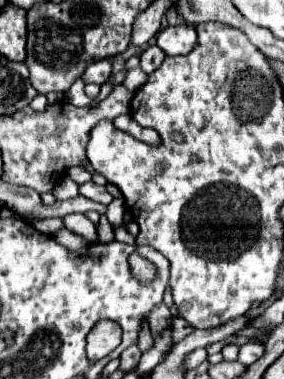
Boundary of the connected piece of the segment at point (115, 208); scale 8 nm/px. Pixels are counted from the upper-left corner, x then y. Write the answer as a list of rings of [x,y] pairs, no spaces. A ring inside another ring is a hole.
[[[120,197],[120,199],[112,199],[110,203],[108,203],[108,207],[106,207],[108,211],[106,211],[106,215],[108,215],[108,221],[112,223],[112,225],[122,225],[122,209],[124,209],[124,199]]]

